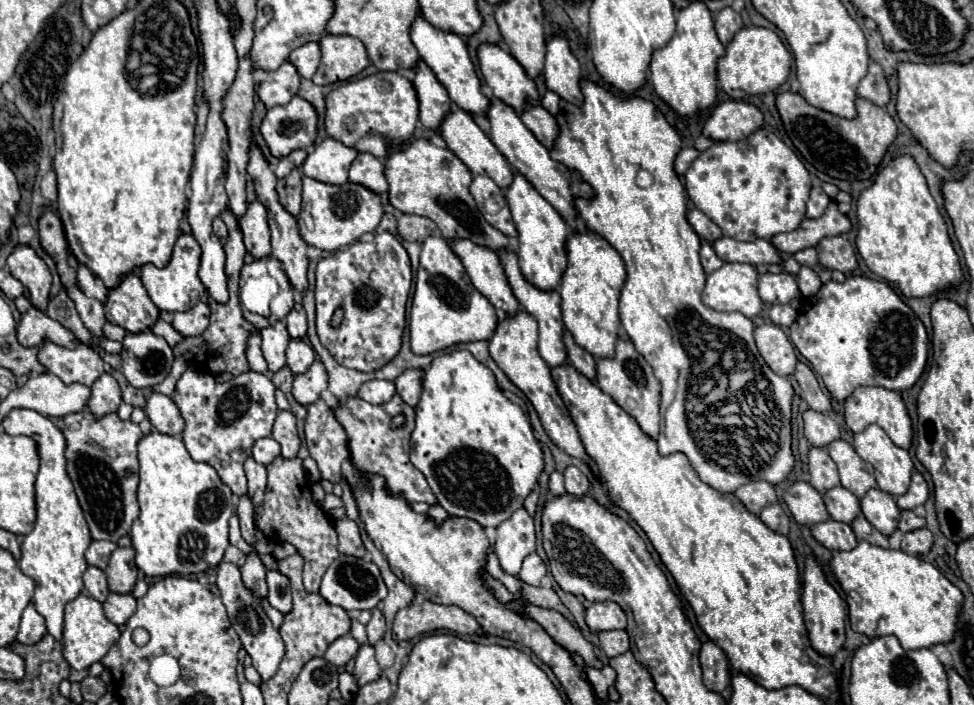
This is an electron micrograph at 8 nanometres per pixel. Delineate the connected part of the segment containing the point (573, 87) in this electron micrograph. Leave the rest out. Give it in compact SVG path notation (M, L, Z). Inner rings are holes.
M552 38L546 44L546 64L542 72L548 90L556 92L562 100L580 106L584 102L580 90L580 64L572 56L566 38Z

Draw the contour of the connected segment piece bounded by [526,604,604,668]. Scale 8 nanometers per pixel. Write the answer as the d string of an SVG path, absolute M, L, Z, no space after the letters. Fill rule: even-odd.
M526 604L526 614L536 620L544 630L564 648L568 648L572 654L578 654L584 660L584 666L588 668L602 668L604 664L594 654L594 646L580 634L578 628L574 628L562 614L554 610L544 610L534 604Z

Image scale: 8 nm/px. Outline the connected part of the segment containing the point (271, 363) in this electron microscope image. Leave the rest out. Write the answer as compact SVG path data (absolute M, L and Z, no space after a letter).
M276 322L268 328L260 330L260 338L262 338L262 354L268 362L268 368L272 372L280 370L286 364L286 346L290 342L290 336L286 332L286 324L284 322Z

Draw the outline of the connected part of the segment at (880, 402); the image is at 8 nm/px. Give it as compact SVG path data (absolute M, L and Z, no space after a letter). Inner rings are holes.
M860 386L854 390L854 394L844 402L844 418L846 424L852 428L852 432L862 432L866 430L870 424L878 424L880 428L886 430L886 434L890 436L890 440L908 450L912 446L912 420L908 416L908 410L902 402L902 396L894 390L882 388L882 386Z

